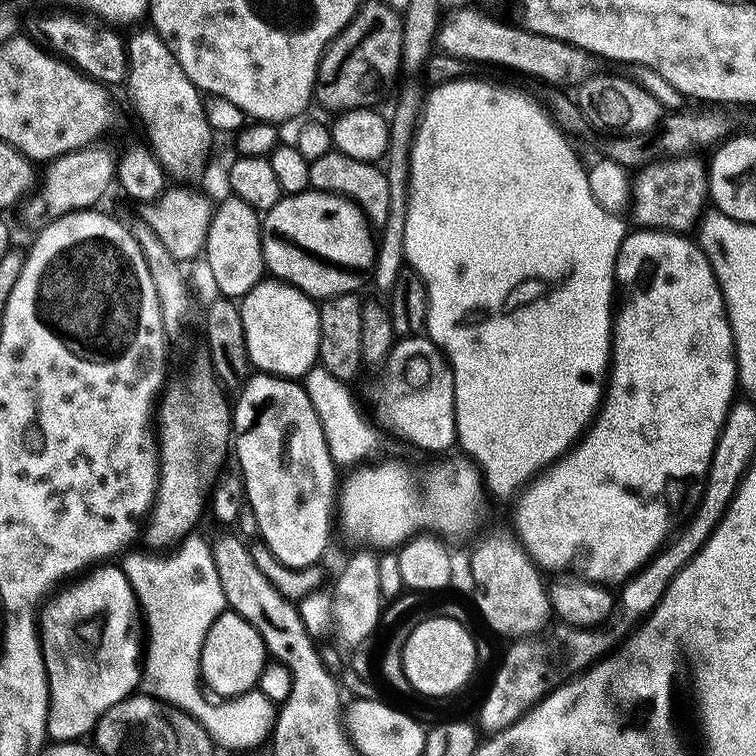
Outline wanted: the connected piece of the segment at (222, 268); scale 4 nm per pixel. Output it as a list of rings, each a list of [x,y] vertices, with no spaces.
[[[228,198],[224,205],[217,207],[209,228],[206,259],[216,283],[217,293],[235,302],[243,301],[259,284],[265,283],[264,234],[261,213],[255,212],[246,202]]]

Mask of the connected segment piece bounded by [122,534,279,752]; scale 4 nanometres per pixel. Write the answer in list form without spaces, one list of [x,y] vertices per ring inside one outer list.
[[[193,534],[167,554],[132,555],[123,557],[122,567],[136,591],[146,625],[143,691],[155,700],[163,700],[190,713],[221,751],[244,752],[269,741],[275,733],[279,711],[277,705],[259,690],[220,703],[213,702],[204,693],[200,670],[206,634],[210,634],[210,626],[218,622],[223,612],[229,611],[228,599],[218,578],[216,559],[212,556],[212,544],[204,541],[200,534]]]

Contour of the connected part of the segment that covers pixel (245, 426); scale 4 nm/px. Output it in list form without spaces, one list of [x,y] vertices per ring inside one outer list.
[[[252,374],[248,377],[239,393],[240,408],[244,411],[244,416],[237,415],[234,420],[234,428],[238,435],[234,440],[234,460],[240,463],[238,472],[244,480],[244,488],[247,492],[246,504],[251,510],[252,516],[256,519],[256,528],[260,531],[263,547],[272,551],[272,556],[279,564],[285,568],[295,568],[303,570],[305,568],[316,568],[319,560],[328,552],[328,543],[332,540],[332,524],[334,528],[334,513],[338,508],[338,480],[336,484],[336,472],[331,458],[330,450],[327,448],[326,434],[323,433],[322,422],[315,412],[314,403],[307,396],[303,383],[286,380],[282,376],[269,376],[267,374]]]

